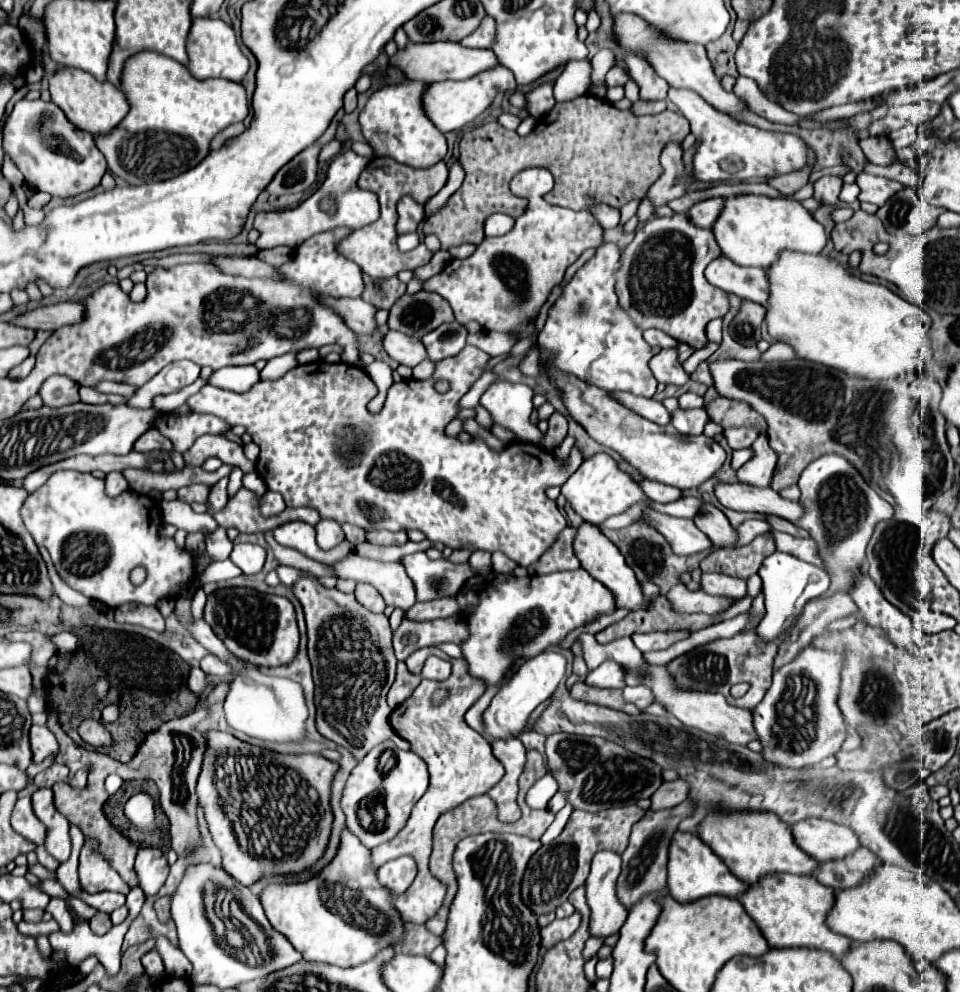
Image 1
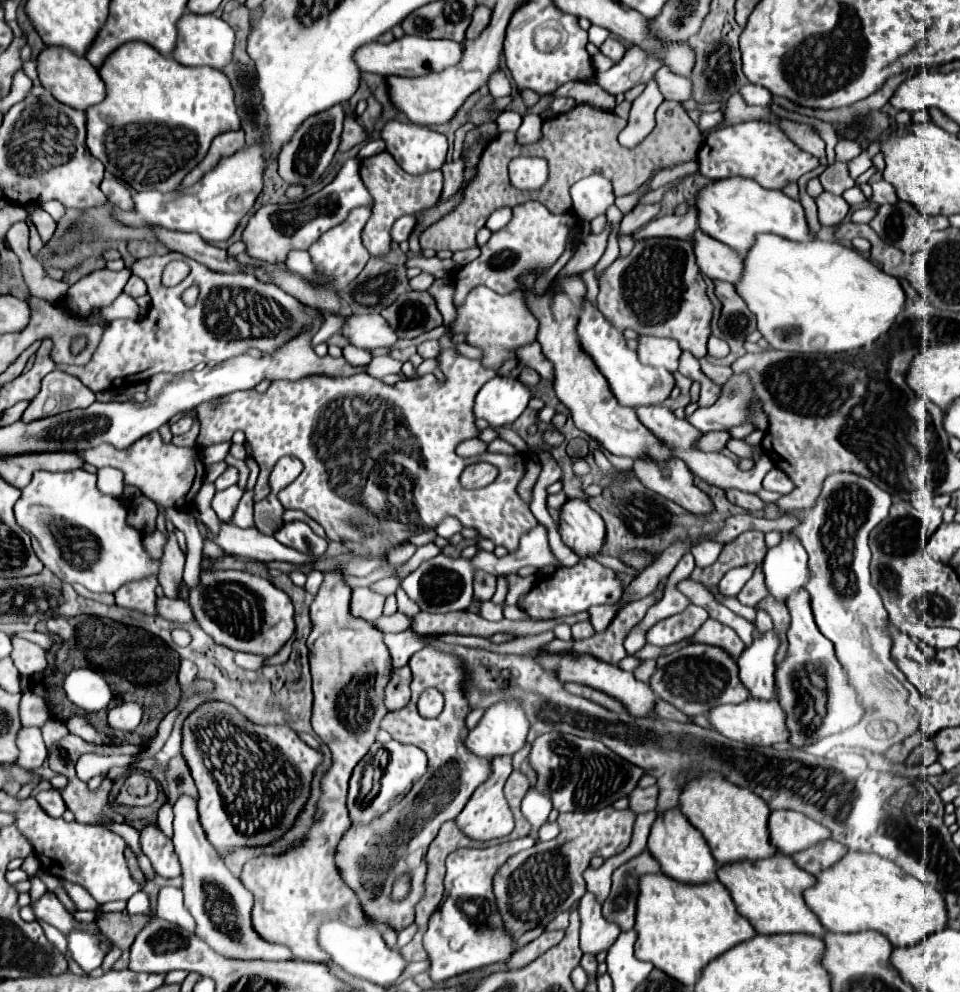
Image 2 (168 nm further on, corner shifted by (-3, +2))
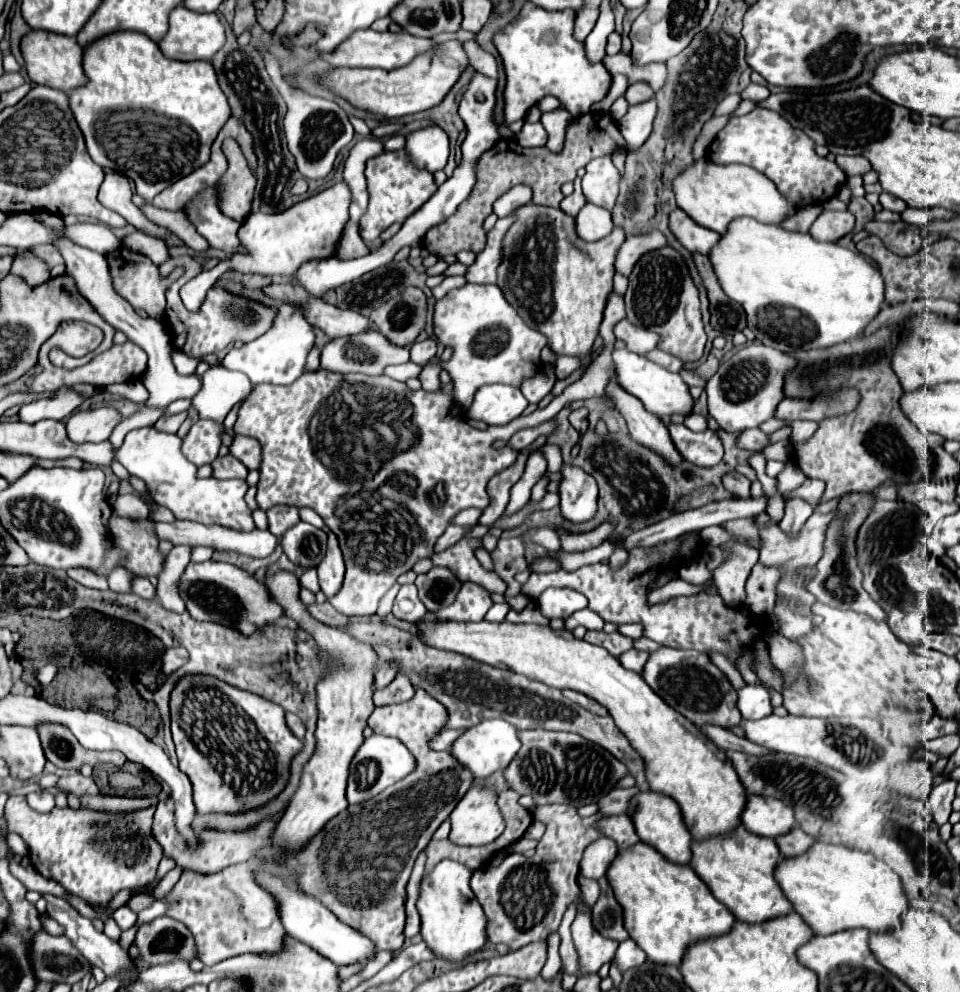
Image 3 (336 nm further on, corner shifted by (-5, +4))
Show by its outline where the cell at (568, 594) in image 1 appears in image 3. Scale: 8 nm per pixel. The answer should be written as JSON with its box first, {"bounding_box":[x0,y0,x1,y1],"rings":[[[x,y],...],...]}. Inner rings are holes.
{"bounding_box":[538,588,588,618],"rings":[[[548,588],[540,594],[538,606],[546,618],[568,618],[574,612],[586,608],[588,600],[584,594],[568,588]]]}

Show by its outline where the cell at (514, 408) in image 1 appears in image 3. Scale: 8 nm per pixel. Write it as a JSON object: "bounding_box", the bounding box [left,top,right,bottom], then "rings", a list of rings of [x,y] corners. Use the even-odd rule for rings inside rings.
{"bounding_box":[468,386,528,426],"rings":[[[482,386],[468,410],[468,416],[474,420],[484,420],[490,426],[504,426],[518,418],[528,400],[514,386]]]}

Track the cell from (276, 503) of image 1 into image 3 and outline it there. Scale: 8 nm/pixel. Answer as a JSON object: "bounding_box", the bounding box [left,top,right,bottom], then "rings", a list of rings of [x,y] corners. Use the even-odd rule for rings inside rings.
{"bounding_box":[268,506,300,538],"rings":[[[274,506],[268,510],[268,522],[270,522],[270,532],[276,538],[282,538],[282,534],[292,528],[294,524],[300,522],[300,514],[298,508],[290,508],[290,506]]]}

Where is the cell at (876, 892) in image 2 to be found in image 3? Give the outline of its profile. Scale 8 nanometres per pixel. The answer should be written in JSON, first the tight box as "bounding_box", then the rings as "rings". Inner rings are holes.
{"bounding_box":[774,842,908,936],"rings":[[[816,842],[798,858],[784,856],[784,860],[776,866],[774,878],[782,888],[784,896],[788,898],[788,902],[792,904],[792,910],[802,916],[802,920],[812,928],[816,936],[834,934],[850,928],[866,928],[870,932],[894,930],[900,926],[904,910],[908,910],[908,900],[904,896],[900,878],[876,856],[860,850],[850,850],[844,846]]]}

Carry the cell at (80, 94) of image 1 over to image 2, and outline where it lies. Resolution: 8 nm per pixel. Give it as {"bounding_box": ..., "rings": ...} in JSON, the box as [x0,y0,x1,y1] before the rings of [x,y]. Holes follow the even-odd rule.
{"bounding_box":[38,48,106,112],"rings":[[[46,48],[38,56],[38,72],[42,86],[62,104],[76,108],[80,112],[86,112],[88,106],[100,104],[106,98],[106,84],[100,78],[98,70],[80,56],[74,56],[74,52],[66,52],[64,48]]]}

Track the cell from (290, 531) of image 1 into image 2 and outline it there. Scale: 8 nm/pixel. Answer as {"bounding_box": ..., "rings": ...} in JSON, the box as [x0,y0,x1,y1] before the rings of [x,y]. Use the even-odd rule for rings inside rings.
{"bounding_box":[274,522,326,556],"rings":[[[288,522],[284,524],[276,534],[274,538],[284,544],[284,546],[290,546],[290,548],[296,548],[304,554],[314,554],[314,556],[322,556],[326,552],[326,540],[316,536],[314,530],[304,524],[304,522]]]}

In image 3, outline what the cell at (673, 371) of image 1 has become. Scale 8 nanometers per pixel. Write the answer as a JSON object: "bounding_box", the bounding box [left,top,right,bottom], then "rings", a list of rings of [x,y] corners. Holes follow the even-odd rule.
{"bounding_box":[614,318,660,354],"rings":[[[626,318],[616,322],[614,336],[618,340],[622,340],[626,344],[626,348],[636,352],[636,354],[646,354],[646,352],[654,350],[658,346],[658,342],[660,342],[658,334],[654,334],[650,330],[644,330],[644,328],[638,328],[632,322],[628,322]]]}

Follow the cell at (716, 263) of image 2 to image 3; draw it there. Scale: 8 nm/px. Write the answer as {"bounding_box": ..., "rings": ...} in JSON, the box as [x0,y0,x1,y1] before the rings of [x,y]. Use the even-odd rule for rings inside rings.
{"bounding_box":[670,208,720,254],"rings":[[[676,208],[670,214],[670,230],[672,234],[678,238],[678,242],[690,250],[696,252],[700,250],[700,254],[708,254],[708,250],[718,242],[720,234],[716,234],[714,230],[708,230],[700,224],[696,224],[684,210]]]}

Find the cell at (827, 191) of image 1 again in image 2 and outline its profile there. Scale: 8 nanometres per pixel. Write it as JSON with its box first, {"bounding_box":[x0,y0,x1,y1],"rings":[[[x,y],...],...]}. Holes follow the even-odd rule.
{"bounding_box":[816,190,850,226],"rings":[[[826,190],[816,198],[816,204],[818,204],[820,224],[824,226],[836,226],[848,216],[848,210],[850,210],[848,202],[842,196],[836,196]]]}

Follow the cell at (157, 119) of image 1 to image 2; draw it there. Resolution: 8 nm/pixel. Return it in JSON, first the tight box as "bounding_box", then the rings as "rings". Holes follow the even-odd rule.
{"bounding_box":[86,44,240,192],"rings":[[[126,44],[126,48],[118,48],[118,52],[106,60],[106,68],[102,68],[100,76],[106,82],[106,100],[96,104],[96,108],[86,110],[86,144],[110,174],[130,184],[134,190],[166,192],[178,188],[194,164],[206,156],[210,142],[218,134],[240,128],[234,88],[224,72],[212,68],[188,68],[174,58],[166,58],[148,44]]]}

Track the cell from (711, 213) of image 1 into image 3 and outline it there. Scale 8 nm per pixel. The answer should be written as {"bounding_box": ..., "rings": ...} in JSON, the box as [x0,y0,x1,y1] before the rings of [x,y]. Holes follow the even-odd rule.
{"bounding_box":[614,230,666,276],"rings":[[[652,230],[652,234],[646,234],[646,236],[626,238],[624,244],[620,246],[620,250],[616,252],[616,260],[614,260],[616,272],[622,276],[628,276],[634,268],[634,262],[640,260],[640,256],[644,256],[646,252],[652,252],[656,248],[662,248],[664,244],[666,244],[666,238],[658,230]]]}

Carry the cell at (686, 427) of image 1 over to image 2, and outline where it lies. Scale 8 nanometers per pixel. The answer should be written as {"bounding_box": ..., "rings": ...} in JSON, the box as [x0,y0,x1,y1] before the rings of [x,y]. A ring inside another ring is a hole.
{"bounding_box":[688,374,754,432],"rings":[[[734,374],[722,386],[720,400],[714,406],[698,408],[692,416],[688,416],[688,422],[700,432],[728,430],[746,420],[746,412],[752,398],[754,392],[750,392],[750,384],[746,384],[746,376]]]}

